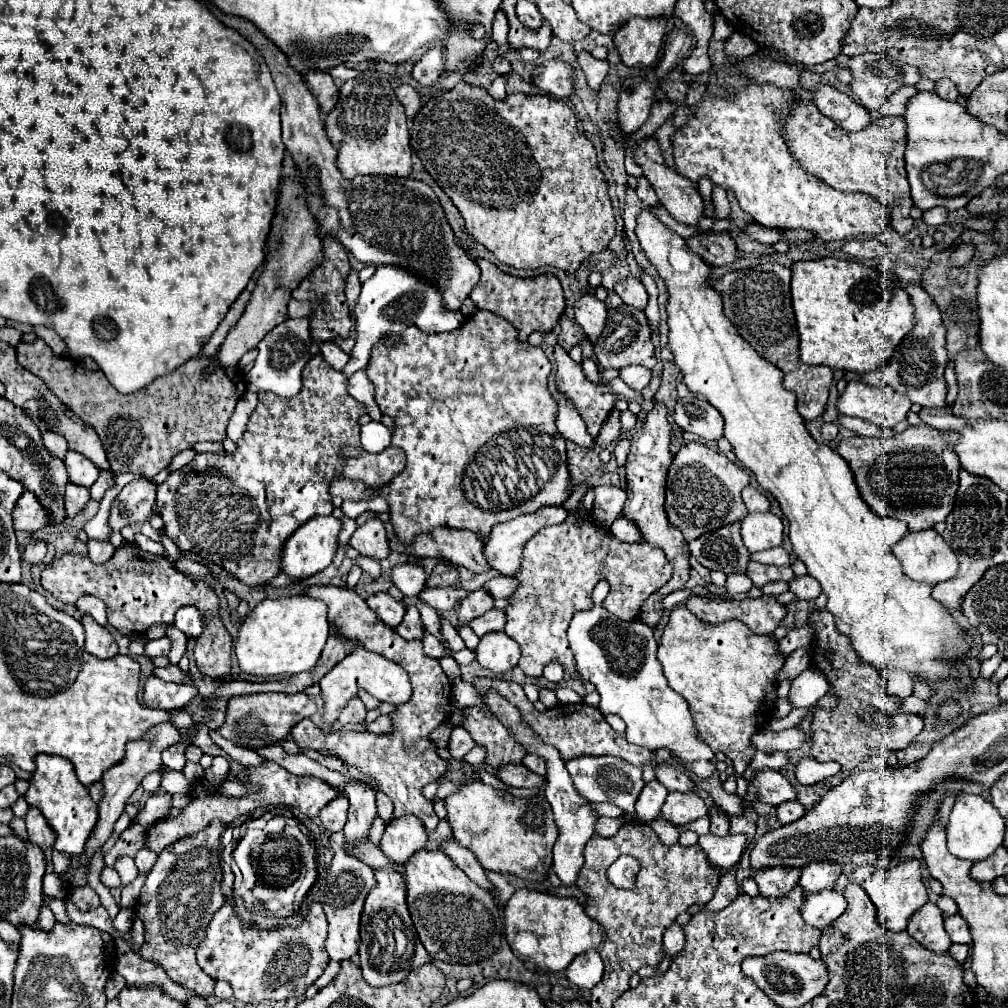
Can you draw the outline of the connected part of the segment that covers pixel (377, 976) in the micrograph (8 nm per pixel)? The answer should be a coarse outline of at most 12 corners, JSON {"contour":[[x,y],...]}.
{"contour":[[376,868],[360,926],[372,986],[432,958],[416,936],[404,878]]}

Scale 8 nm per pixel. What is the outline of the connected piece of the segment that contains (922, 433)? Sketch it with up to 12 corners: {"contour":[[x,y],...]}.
{"contour":[[928,424],[836,446],[862,500],[912,532],[944,522],[958,456]]}

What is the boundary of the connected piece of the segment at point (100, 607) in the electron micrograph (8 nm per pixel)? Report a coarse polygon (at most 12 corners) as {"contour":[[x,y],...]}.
{"contour":[[82,596],[76,608],[106,626],[106,606],[94,596]]}

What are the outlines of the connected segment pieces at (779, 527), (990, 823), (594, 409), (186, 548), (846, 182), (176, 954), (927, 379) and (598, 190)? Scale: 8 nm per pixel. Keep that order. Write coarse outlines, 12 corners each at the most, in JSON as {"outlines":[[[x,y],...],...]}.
{"outlines":[[[772,512],[748,514],[740,534],[748,552],[782,544],[784,524]],[[960,794],[946,826],[948,850],[990,858],[1004,818],[984,798]],[[554,346],[556,386],[592,438],[616,394],[590,382],[562,346]],[[316,354],[258,394],[232,454],[156,488],[166,536],[246,586],[332,514],[346,474],[384,486],[402,448],[360,446],[364,406]],[[798,100],[794,158],[840,192],[888,208],[906,236],[914,204],[902,116],[846,132]],[[228,824],[160,852],[136,904],[132,944],[176,984],[214,992],[196,948],[224,904]],[[918,284],[906,292],[916,324],[876,372],[922,408],[946,398],[946,328]],[[434,90],[412,148],[502,264],[574,274],[614,212],[568,104]]]}

